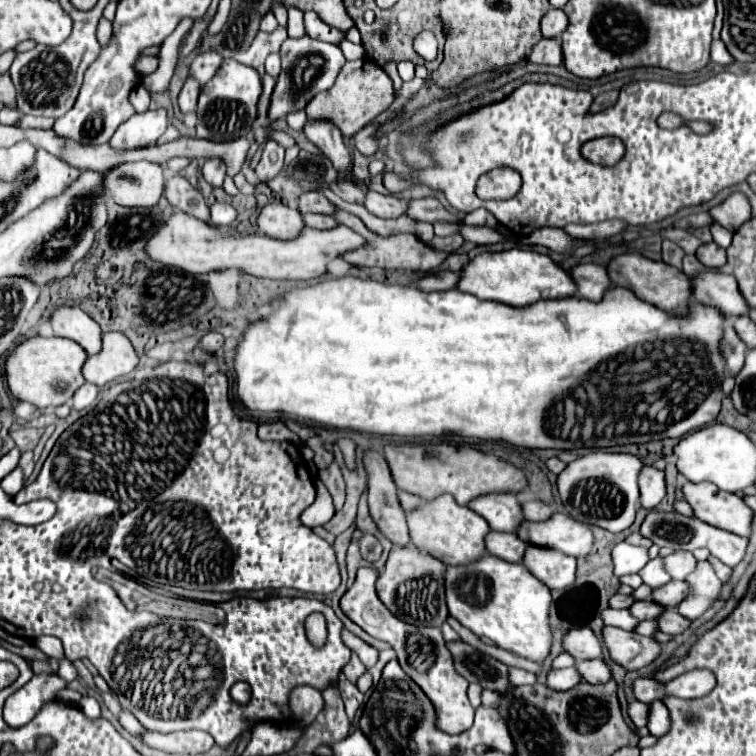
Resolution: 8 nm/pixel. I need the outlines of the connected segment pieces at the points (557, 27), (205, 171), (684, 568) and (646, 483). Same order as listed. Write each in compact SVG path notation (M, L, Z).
M550 9L542 17L542 35L544 37L560 37L568 27L568 17L562 9Z
M210 157L204 161L204 167L202 167L202 177L212 185L212 187L222 187L224 183L224 177L226 177L226 165L222 159L216 159L216 157Z
M676 551L668 557L664 557L664 563L666 563L666 571L670 573L672 579L682 579L684 581L696 569L698 561L688 551Z
M644 467L640 473L640 503L646 511L654 511L662 499L666 497L666 481L664 471L658 471L654 467Z

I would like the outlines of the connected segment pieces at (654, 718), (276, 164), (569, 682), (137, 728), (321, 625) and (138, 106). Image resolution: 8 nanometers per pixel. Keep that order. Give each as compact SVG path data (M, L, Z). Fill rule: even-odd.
M654 701L650 705L648 729L656 737L662 737L662 735L666 735L670 731L670 711L666 711L666 705L662 701Z
M268 139L264 151L262 151L262 159L256 167L256 175L262 183L268 183L272 181L280 171L282 171L282 165L284 165L284 147L280 147L276 141Z
M576 665L566 667L566 669L554 669L548 673L548 685L556 691L568 691L580 681L582 681L582 677L578 677Z
M124 711L122 715L120 715L120 723L124 725L124 729L130 732L134 737L139 737L143 726L141 723L132 715L132 713Z
M314 613L306 619L306 631L308 637L314 637L314 643L320 645L326 639L326 621L320 613Z
M138 85L132 93L130 93L130 103L136 111L146 111L150 105L150 93L144 85Z

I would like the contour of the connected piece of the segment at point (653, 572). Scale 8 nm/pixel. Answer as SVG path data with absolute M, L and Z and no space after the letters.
M656 557L656 559L648 561L646 567L644 567L638 575L640 575L642 581L644 581L648 587L652 587L652 589L658 589L658 587L662 587L662 585L666 585L666 583L670 581L670 577L668 577L666 571L664 571L662 557Z

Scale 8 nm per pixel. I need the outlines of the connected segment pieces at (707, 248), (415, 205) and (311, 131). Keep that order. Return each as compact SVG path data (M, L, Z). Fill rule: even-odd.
M716 243L700 245L698 251L696 251L696 257L708 269L718 269L718 267L722 267L726 263L726 251L722 247L718 247Z
M412 199L408 201L408 209L406 215L414 221L452 221L454 217L436 201L436 199Z
M308 119L302 131L316 147L322 149L322 153L334 163L336 169L346 169L348 167L348 163L350 163L348 149L342 141L340 129L332 121Z

